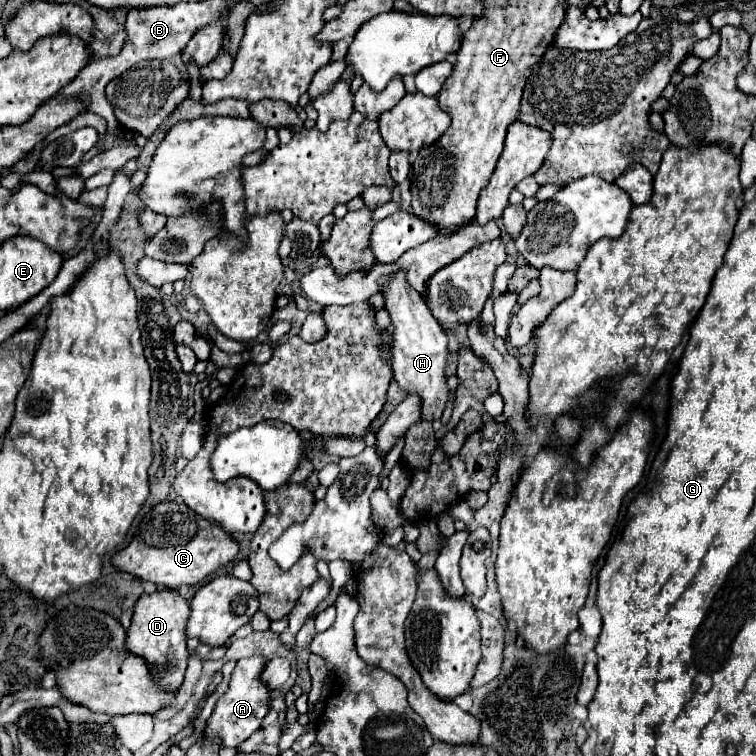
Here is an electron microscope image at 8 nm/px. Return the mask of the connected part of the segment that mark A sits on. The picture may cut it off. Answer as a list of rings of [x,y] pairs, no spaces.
[[[249,657],[241,659],[235,665],[235,671],[231,675],[229,689],[225,695],[217,701],[217,707],[213,715],[207,719],[205,727],[205,739],[221,739],[221,747],[237,747],[243,743],[251,733],[255,733],[269,709],[269,689],[261,683],[261,671],[263,671],[263,659],[261,657]]]

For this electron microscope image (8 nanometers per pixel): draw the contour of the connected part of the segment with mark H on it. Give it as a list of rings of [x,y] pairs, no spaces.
[[[395,273],[385,287],[385,309],[391,313],[391,323],[395,325],[393,333],[393,375],[399,389],[405,395],[417,395],[421,399],[421,421],[439,421],[445,403],[447,403],[447,335],[441,325],[435,321],[427,309],[421,293],[411,289],[403,281],[403,273]]]

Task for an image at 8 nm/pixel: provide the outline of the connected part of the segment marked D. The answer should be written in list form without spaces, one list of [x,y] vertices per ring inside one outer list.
[[[157,589],[155,593],[143,593],[135,603],[131,627],[127,629],[127,649],[147,659],[153,677],[169,689],[184,681],[188,663],[186,624],[189,619],[189,601],[175,589]]]

